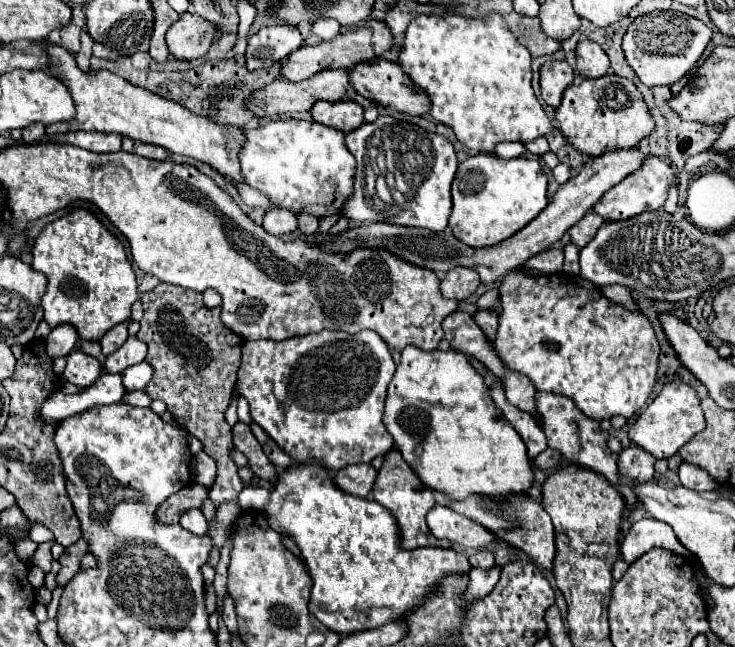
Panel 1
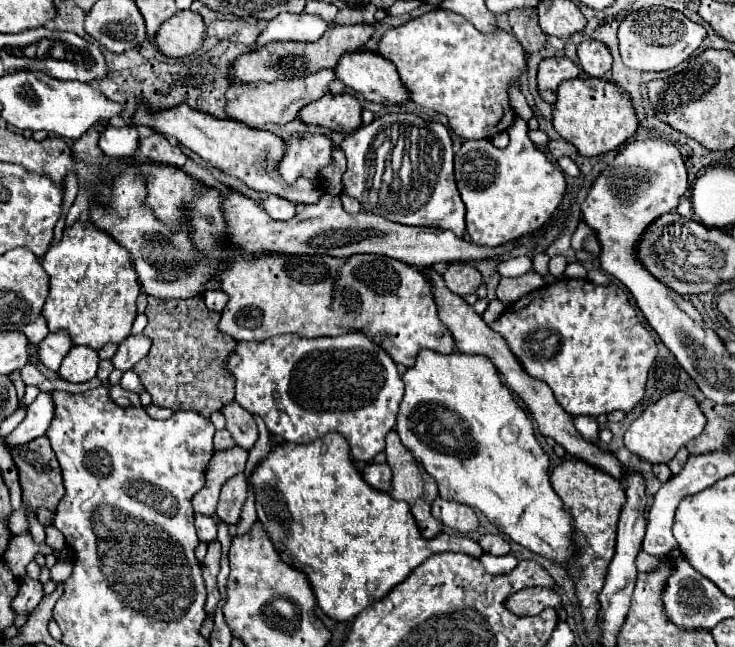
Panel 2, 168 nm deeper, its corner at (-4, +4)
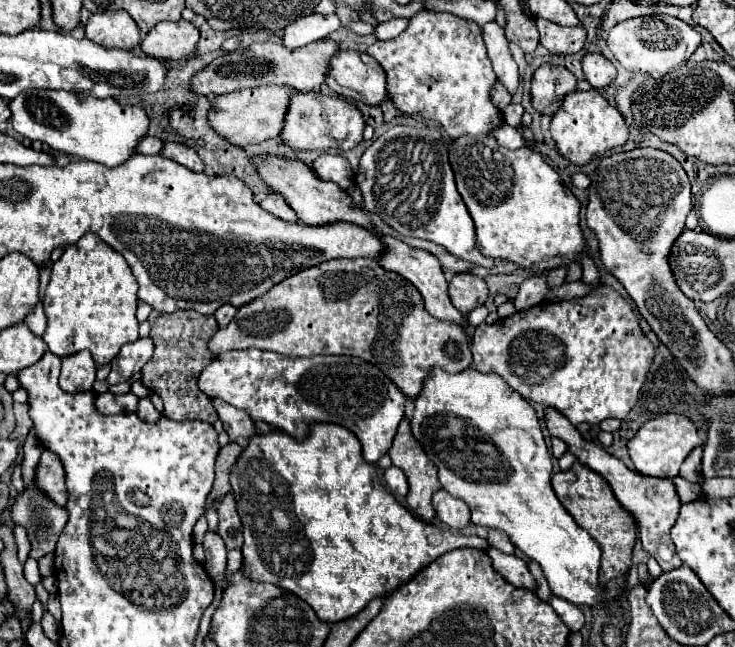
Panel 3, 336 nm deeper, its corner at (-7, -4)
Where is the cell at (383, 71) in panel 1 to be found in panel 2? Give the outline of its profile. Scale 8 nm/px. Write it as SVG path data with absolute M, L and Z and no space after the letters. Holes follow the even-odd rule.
M356 50L356 52L346 52L338 66L334 68L336 80L340 80L344 86L352 88L354 92L360 92L366 100L378 102L378 104L402 104L408 100L408 90L402 86L402 80L396 72L396 66L388 60L384 60L380 54L370 52L370 50Z

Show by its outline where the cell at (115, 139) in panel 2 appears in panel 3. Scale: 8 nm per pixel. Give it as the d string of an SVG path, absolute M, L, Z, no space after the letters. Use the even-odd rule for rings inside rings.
M145 136L145 138L141 138L141 140L139 140L139 144L137 144L135 152L137 152L137 154L159 154L161 146L163 146L163 142L161 142L159 138Z

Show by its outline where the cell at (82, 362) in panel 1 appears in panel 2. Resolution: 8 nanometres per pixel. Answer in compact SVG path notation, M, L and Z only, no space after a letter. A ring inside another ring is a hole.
M84 345L72 346L62 360L58 374L68 382L88 382L96 376L98 362L100 358L96 350L88 350L88 346Z

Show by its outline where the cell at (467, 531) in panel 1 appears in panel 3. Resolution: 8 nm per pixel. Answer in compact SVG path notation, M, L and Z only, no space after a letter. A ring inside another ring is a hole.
M443 488L433 494L433 506L439 520L453 530L463 530L471 522L469 506L447 494Z

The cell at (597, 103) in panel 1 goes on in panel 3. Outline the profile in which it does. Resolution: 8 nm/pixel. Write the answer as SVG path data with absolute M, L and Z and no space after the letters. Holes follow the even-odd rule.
M575 90L565 96L561 108L551 118L551 136L563 154L573 164L589 164L593 158L603 156L603 152L619 148L629 138L629 128L621 116L621 112L611 106L599 90Z

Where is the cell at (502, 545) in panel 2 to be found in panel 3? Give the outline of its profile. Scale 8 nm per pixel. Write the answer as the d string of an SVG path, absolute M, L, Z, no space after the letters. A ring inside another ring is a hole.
M489 530L489 536L487 536L487 542L491 548L497 548L501 550L503 554L515 554L515 546L509 542L509 538L499 532L499 530Z

